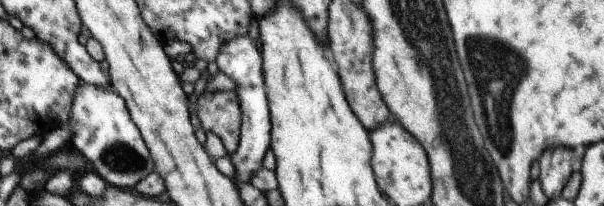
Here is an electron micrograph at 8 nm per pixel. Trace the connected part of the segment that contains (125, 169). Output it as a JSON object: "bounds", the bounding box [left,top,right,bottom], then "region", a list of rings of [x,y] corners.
{"bounds":[65,81,154,190],"region":[[[81,81],[77,92],[73,92],[71,112],[65,126],[70,134],[68,144],[91,164],[107,185],[121,190],[133,189],[141,178],[154,171],[143,138],[131,121],[123,100],[110,86],[97,88]]]}

